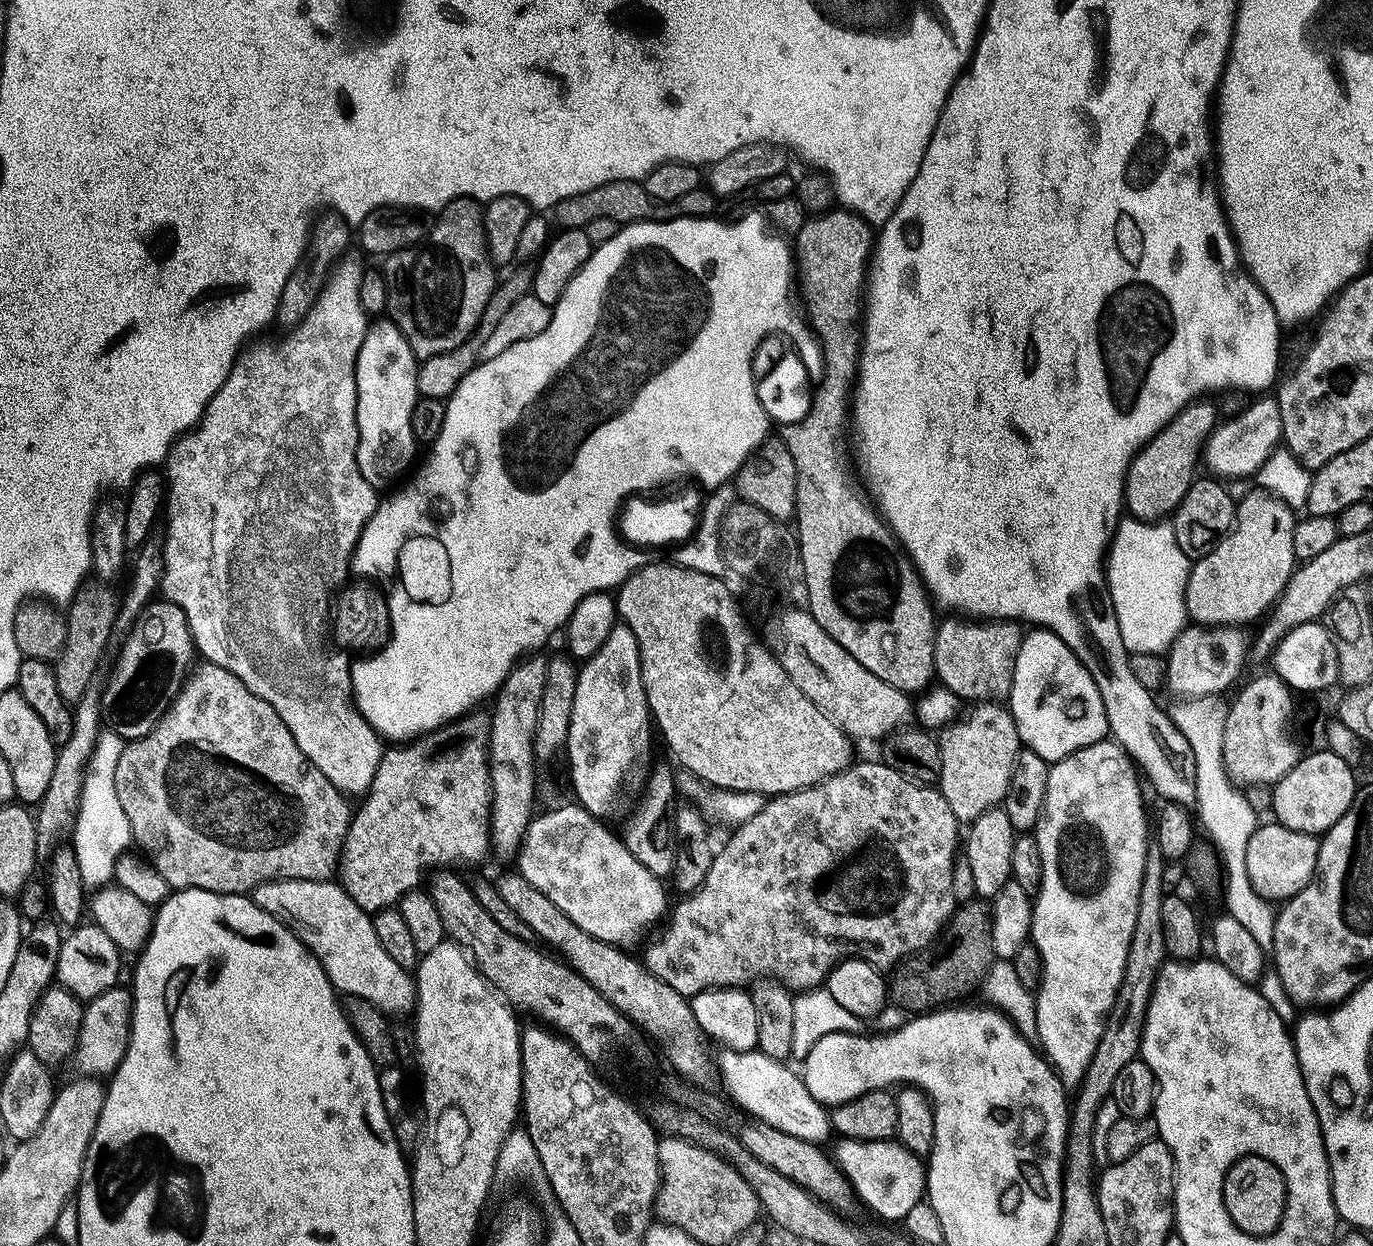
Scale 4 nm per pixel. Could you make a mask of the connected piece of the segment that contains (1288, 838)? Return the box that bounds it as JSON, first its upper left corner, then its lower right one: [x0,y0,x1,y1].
[1246,822,1320,900]

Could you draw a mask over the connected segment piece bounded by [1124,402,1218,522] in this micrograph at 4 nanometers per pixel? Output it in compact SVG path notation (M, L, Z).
M1193 402L1182 409L1176 415L1175 421L1153 440L1149 440L1130 462L1124 479L1124 502L1127 515L1131 519L1145 522L1163 521L1171 517L1188 492L1188 487L1197 475L1196 463L1201 463L1208 437L1218 424L1215 406L1200 403L1204 402Z

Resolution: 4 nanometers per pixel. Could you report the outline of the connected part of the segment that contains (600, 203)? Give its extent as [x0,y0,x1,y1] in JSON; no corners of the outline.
[550,180,714,229]

